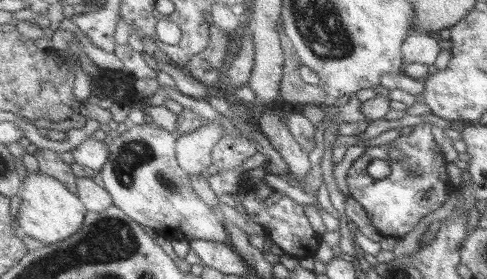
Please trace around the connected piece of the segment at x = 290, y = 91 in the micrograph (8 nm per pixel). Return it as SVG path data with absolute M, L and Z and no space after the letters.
M281 17L279 24L283 40L283 47L287 50L287 62L285 62L285 74L282 80L282 97L285 102L294 108L301 108L302 105L310 104L325 107L333 104L336 100L328 97L328 94L319 86L305 82L301 69L304 67L301 58L297 54L295 44L291 42Z

